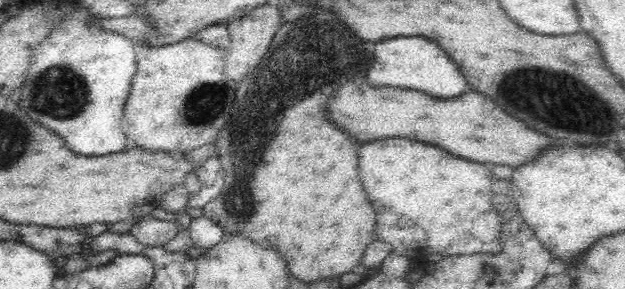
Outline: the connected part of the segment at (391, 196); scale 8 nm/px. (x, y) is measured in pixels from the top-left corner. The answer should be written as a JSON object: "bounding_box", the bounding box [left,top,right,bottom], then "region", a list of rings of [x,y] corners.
{"bounding_box":[357,137,501,258],"region":[[[403,137],[363,143],[357,162],[375,208],[373,234],[390,244],[395,254],[411,258],[421,250],[444,257],[501,252],[501,217],[494,211],[491,192],[496,182],[485,164],[461,160],[435,145]]]}

